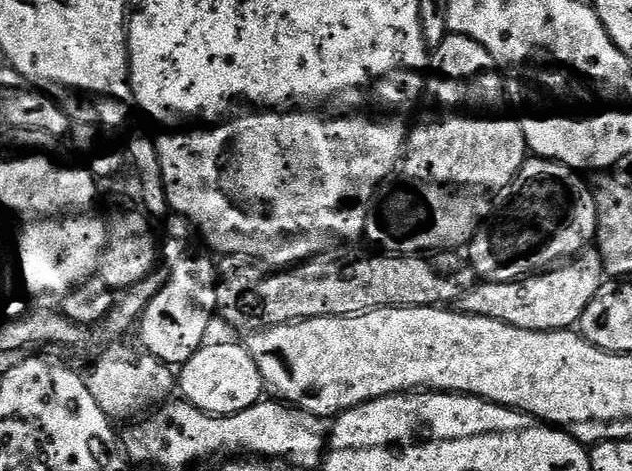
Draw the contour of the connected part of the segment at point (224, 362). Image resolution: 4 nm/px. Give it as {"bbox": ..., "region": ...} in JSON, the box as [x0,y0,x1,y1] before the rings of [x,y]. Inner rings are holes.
{"bbox":[176,342,264,415],"region":[[[207,342],[189,361],[181,364],[176,383],[185,402],[209,415],[235,415],[255,407],[264,395],[260,369],[256,369],[256,361],[252,361],[241,342]]]}

